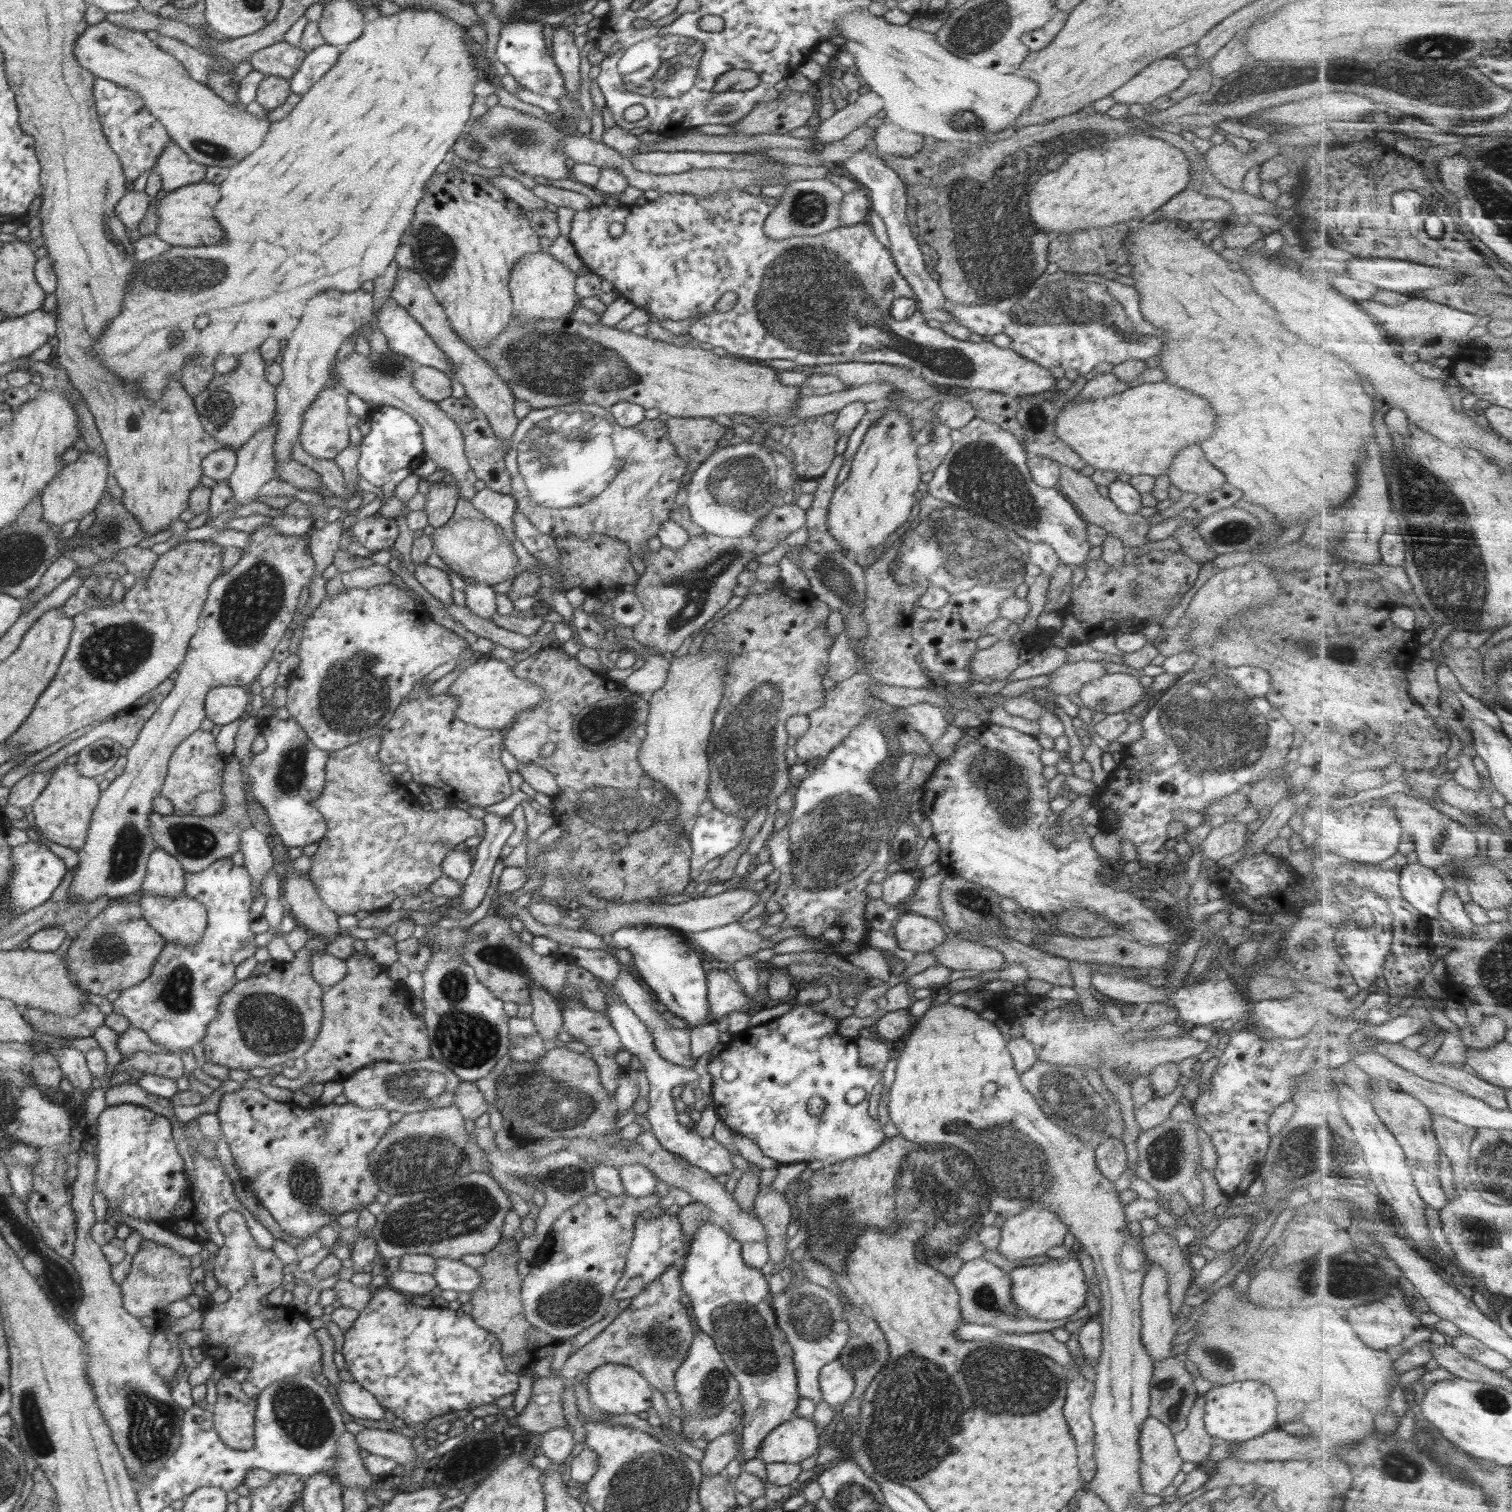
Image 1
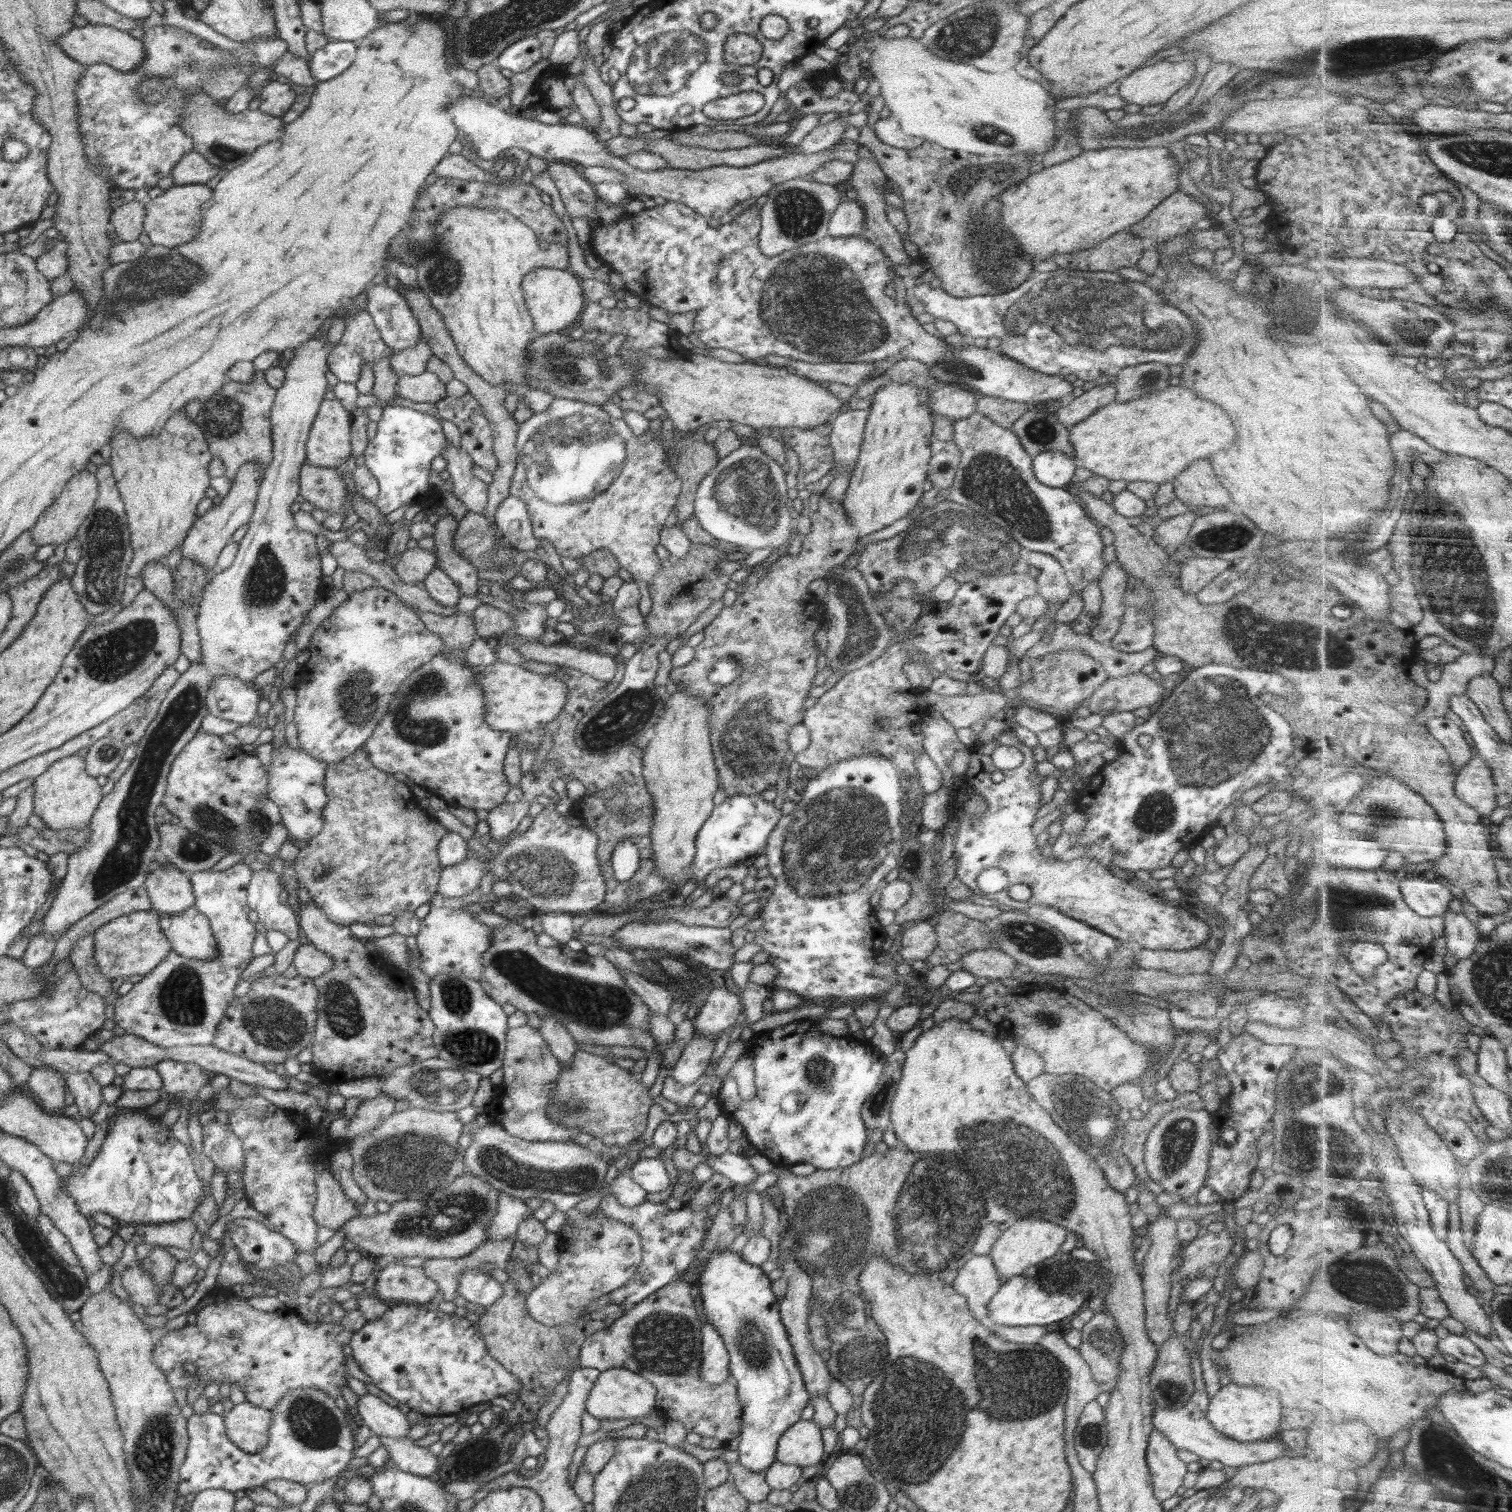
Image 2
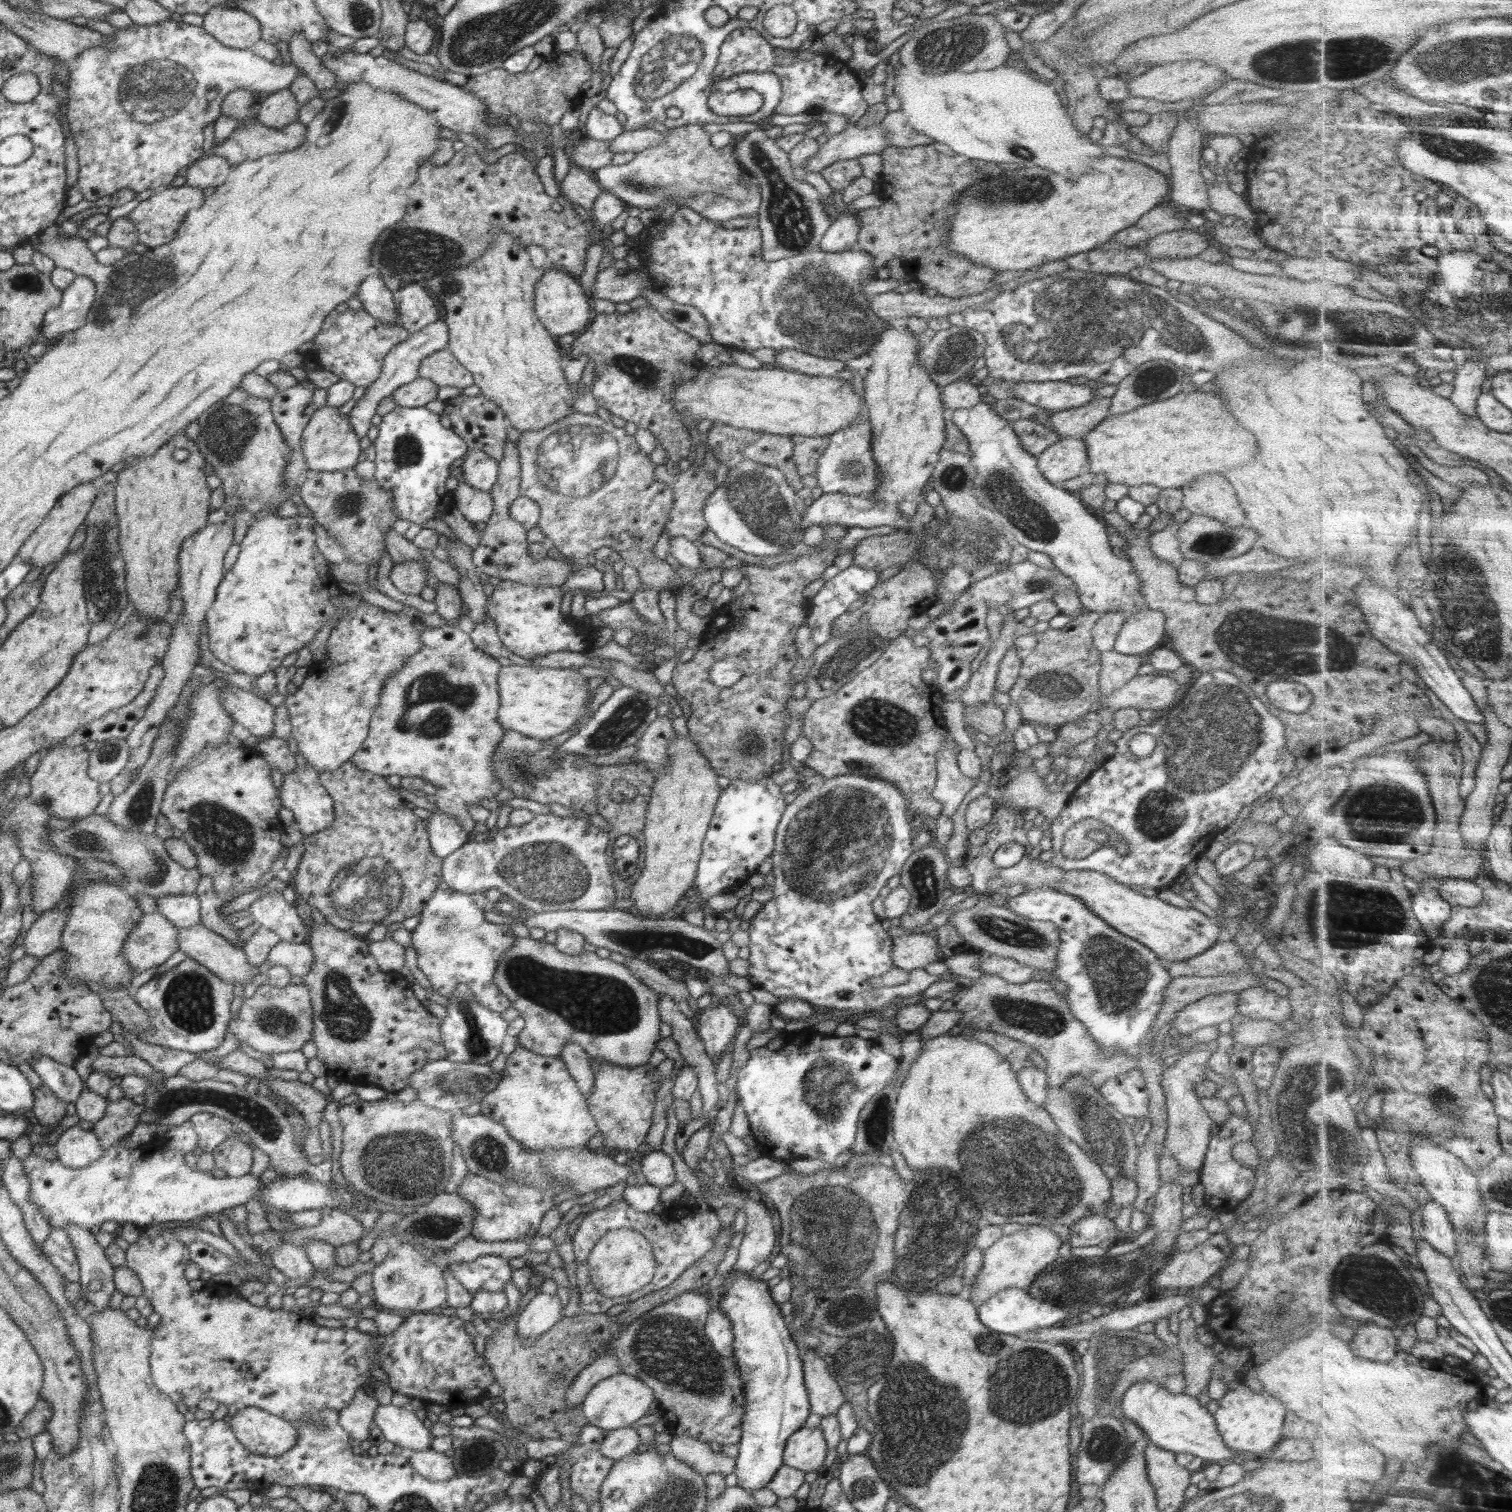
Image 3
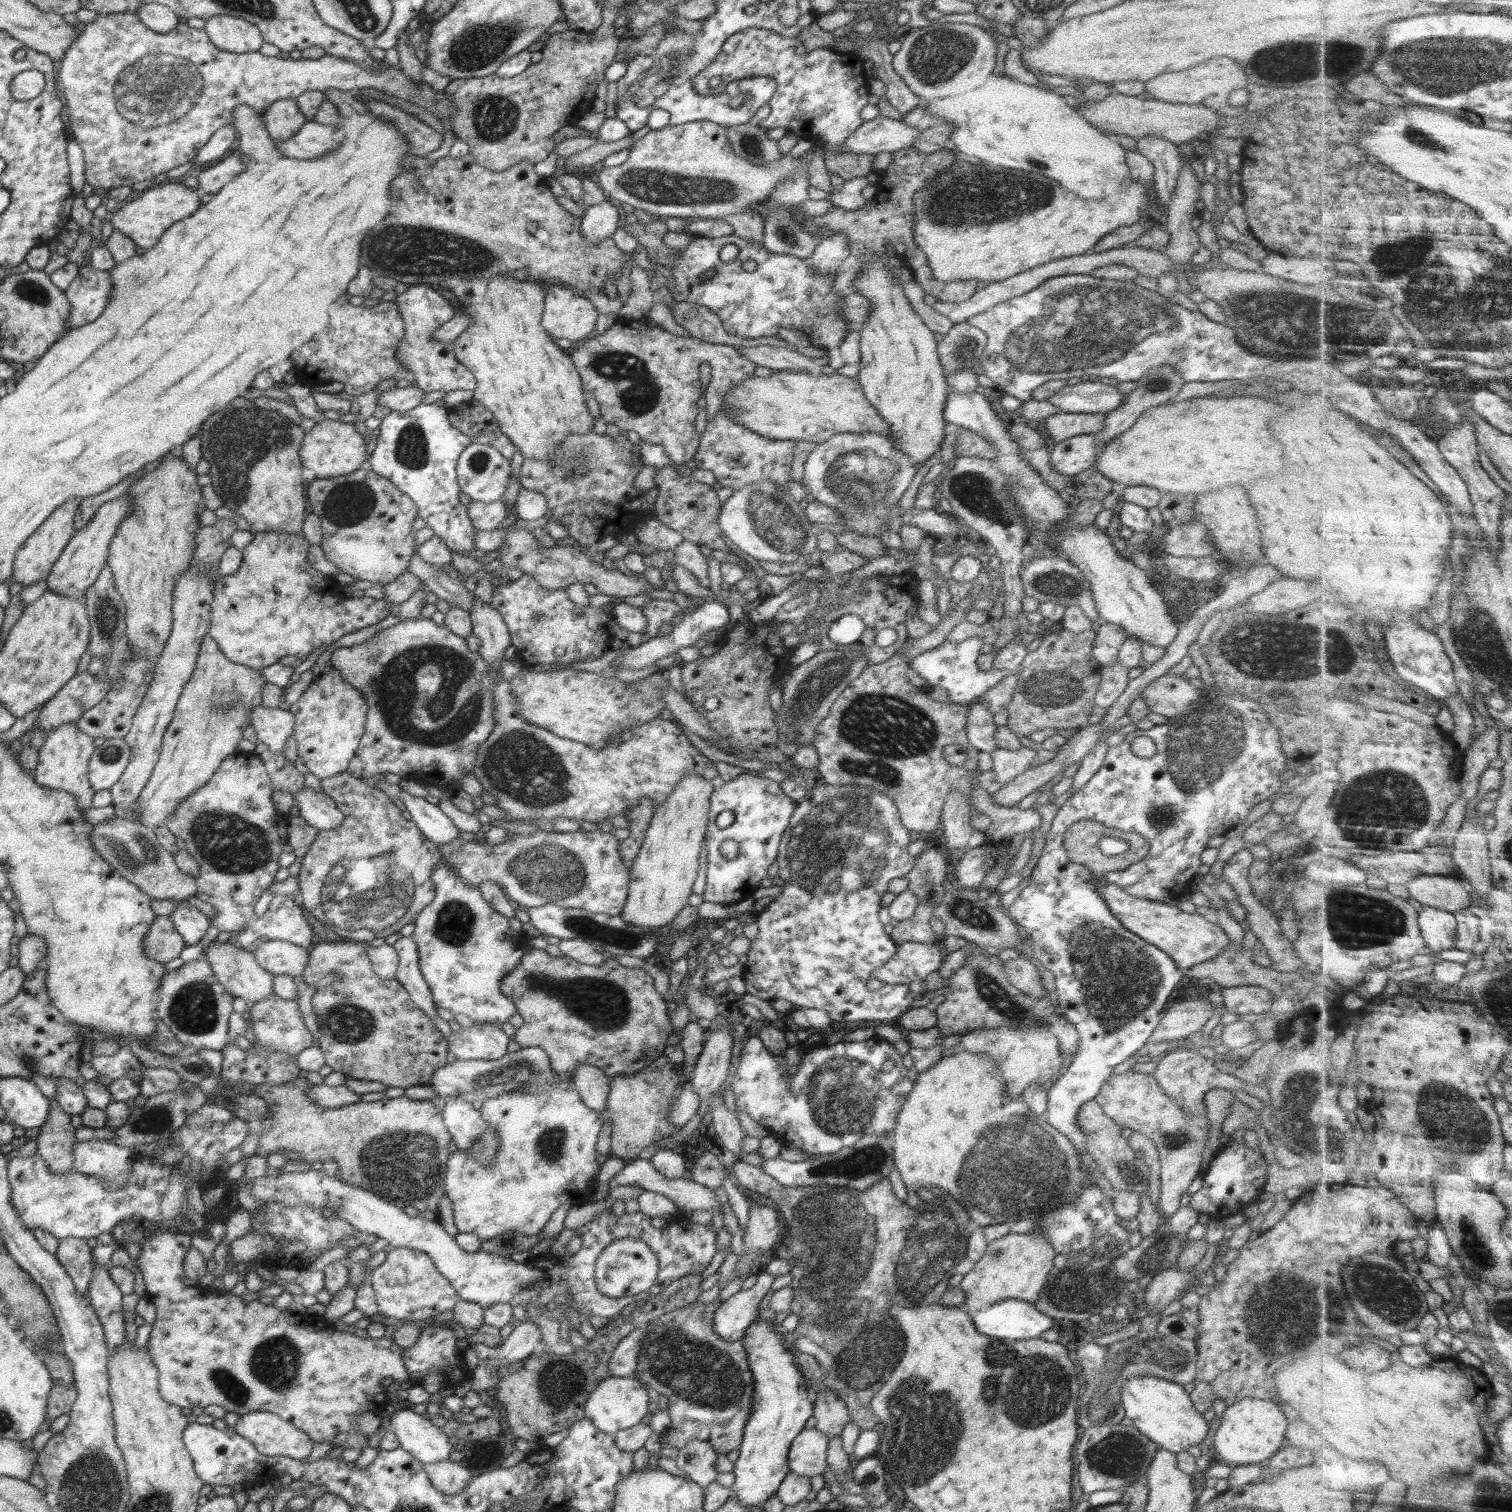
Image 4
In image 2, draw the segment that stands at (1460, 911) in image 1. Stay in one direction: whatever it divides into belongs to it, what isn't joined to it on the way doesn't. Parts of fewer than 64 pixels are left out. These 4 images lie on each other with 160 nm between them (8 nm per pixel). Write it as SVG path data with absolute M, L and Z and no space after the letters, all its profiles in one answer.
M1454 910L1447 912L1446 922L1445 937L1448 950L1459 960L1472 956L1484 938L1479 927L1465 913Z

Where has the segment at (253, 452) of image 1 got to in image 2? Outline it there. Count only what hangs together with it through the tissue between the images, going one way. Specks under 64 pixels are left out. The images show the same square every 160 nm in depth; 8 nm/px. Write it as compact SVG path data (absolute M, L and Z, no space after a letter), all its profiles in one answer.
M254 463L243 464L236 471L230 490L223 497L220 505L214 505L208 512L197 518L183 540L181 546L183 556L192 562L201 564L207 570L209 581L216 574L214 569L218 555L229 542L232 542L232 534L251 519L257 503L260 483L261 472L257 466Z

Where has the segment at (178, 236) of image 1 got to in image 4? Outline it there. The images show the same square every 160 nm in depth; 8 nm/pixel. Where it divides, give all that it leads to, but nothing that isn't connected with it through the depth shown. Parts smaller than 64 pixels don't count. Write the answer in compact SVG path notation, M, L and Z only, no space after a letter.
M164 183L156 186L153 190L140 187L134 196L126 202L120 203L118 209L109 214L110 222L112 222L114 229L125 234L140 248L148 250L158 244L167 228L183 218L188 218L198 210L202 205L200 196L201 193L192 190L192 188L186 188L182 183Z

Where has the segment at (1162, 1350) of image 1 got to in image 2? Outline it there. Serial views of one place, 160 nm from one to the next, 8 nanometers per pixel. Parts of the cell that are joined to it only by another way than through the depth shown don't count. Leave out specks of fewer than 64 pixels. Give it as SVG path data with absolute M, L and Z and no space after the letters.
M1162 1208L1160 1217L1156 1222L1148 1226L1145 1236L1150 1238L1150 1249L1143 1261L1143 1291L1145 1300L1145 1331L1148 1338L1157 1346L1164 1344L1166 1340L1175 1335L1173 1322L1169 1317L1168 1300L1170 1300L1170 1290L1172 1290L1170 1275L1175 1264L1174 1254L1176 1254L1176 1245L1182 1244L1178 1239L1178 1228L1176 1221Z

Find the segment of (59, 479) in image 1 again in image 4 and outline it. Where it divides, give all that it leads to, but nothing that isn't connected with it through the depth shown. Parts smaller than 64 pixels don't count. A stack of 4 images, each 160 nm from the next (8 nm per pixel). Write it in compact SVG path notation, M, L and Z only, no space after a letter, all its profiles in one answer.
M70 498L62 506L57 506L52 514L31 534L26 542L16 551L12 578L15 582L20 582L24 587L34 584L40 580L47 580L52 567L58 560L60 553L68 544L68 541L75 533L74 517L81 500Z

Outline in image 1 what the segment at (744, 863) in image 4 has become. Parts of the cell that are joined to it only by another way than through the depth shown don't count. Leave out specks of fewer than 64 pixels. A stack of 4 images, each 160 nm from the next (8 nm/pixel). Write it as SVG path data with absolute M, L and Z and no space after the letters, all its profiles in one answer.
M719 808L698 815L688 832L691 842L691 868L702 870L706 862L723 857L740 844L748 818L726 814Z

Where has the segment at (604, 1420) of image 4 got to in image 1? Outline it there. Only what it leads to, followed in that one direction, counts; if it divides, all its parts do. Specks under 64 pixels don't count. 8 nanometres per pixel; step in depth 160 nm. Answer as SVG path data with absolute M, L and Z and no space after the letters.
M604 1364L589 1373L587 1390L596 1410L608 1414L638 1414L652 1406L653 1390L650 1383L636 1370L620 1364Z

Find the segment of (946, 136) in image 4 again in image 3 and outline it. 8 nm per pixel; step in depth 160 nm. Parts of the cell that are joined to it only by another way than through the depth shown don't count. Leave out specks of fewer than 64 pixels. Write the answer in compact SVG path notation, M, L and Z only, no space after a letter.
M890 111L878 120L884 131L888 131L888 141L894 147L928 146L934 141L912 129L907 116L901 111Z

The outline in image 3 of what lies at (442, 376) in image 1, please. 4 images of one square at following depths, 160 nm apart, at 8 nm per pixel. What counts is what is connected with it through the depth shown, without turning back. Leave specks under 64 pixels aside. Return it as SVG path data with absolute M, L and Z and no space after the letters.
M422 377L394 390L392 396L397 406L406 408L425 407L436 399L439 388L430 380Z

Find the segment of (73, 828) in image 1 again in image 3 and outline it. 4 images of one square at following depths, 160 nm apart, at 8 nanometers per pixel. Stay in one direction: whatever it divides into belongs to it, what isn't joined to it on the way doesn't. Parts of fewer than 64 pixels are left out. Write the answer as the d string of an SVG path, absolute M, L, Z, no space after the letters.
M62 743L42 751L39 765L29 780L34 800L43 800L52 816L82 819L91 815L101 801L99 782L88 777L90 751L84 745L64 747Z

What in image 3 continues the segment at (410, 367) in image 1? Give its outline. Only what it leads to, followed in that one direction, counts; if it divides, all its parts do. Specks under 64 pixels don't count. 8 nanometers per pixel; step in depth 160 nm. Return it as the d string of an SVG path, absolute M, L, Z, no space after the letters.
M460 481L452 492L454 506L471 522L486 522L493 511L493 498L489 492L478 490Z

